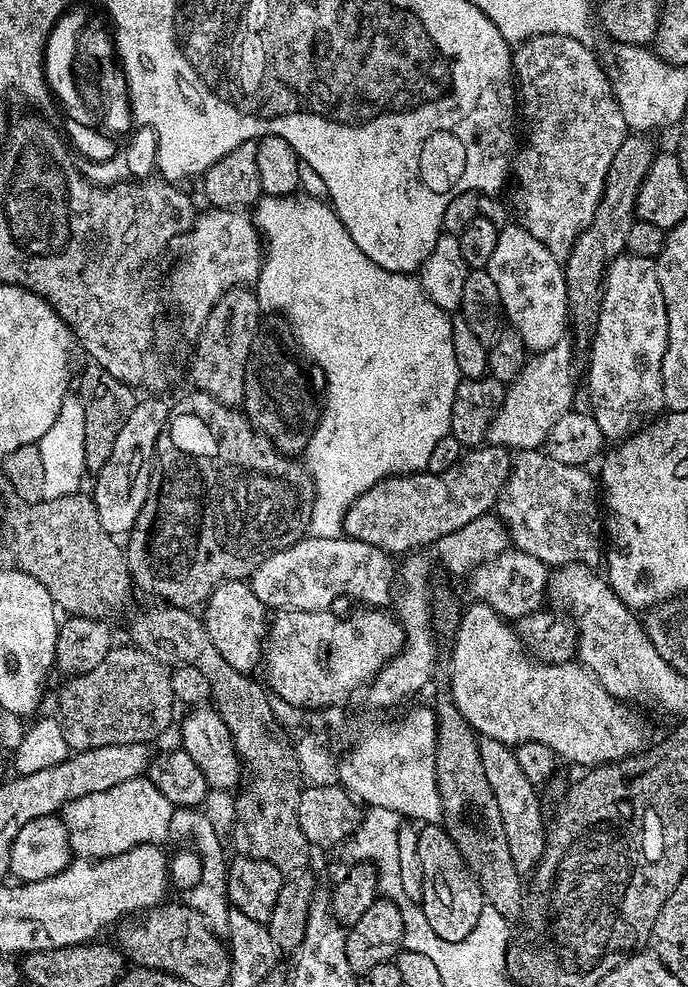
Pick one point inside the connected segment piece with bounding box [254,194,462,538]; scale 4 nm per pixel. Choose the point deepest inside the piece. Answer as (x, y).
(387, 353)

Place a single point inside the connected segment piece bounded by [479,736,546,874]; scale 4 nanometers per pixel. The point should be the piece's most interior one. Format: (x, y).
(522, 817)

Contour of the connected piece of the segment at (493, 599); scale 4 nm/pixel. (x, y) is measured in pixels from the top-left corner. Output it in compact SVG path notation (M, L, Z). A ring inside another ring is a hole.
M509 550L472 569L470 581L472 592L476 595L473 597L479 603L488 604L509 622L519 622L523 616L539 612L545 607L549 575L549 565L534 558L534 554Z

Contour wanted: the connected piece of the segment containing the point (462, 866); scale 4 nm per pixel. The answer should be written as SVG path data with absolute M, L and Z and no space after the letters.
M430 823L419 829L418 858L424 862L422 905L431 929L446 942L458 942L474 930L486 901L478 880L464 860L461 845L442 829L440 824Z

